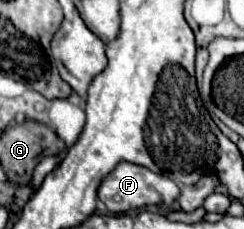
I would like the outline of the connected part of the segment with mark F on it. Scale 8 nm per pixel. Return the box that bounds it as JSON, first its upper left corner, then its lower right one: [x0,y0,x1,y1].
[99,163,179,213]

